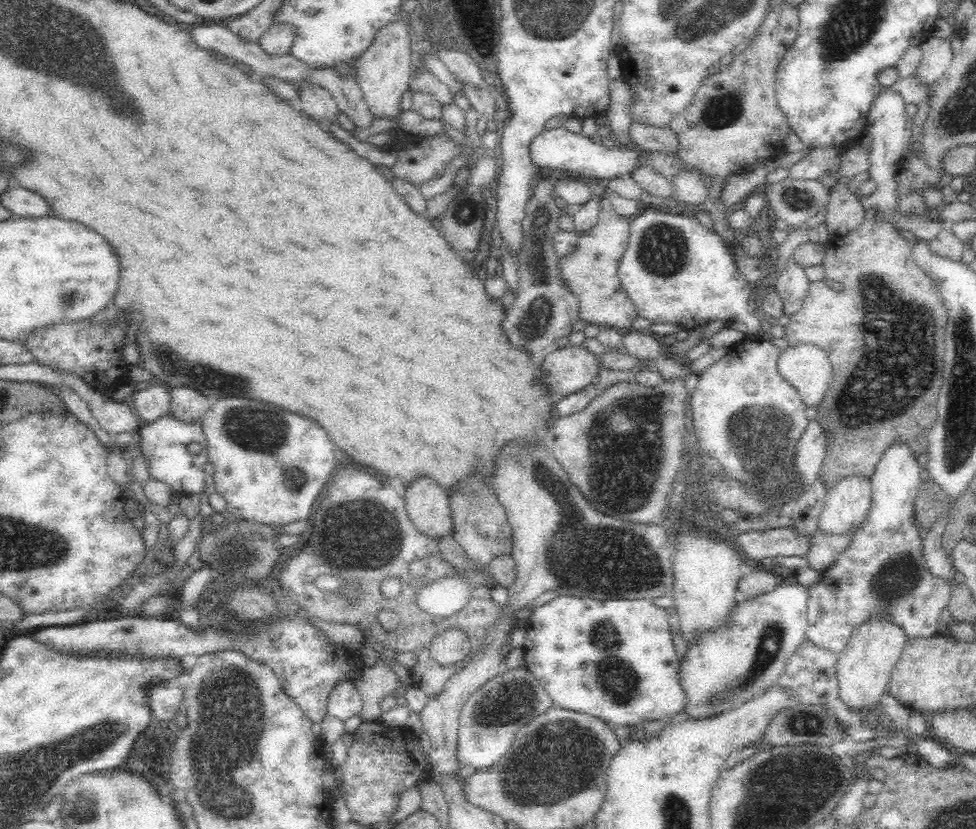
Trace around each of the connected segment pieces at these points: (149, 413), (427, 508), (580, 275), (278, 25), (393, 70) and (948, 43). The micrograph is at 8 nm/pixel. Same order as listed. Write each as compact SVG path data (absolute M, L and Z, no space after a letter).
M166 382L150 384L143 390L133 394L133 404L136 414L146 423L156 420L160 415L170 411L172 404L172 387Z
M420 478L412 486L406 486L402 494L406 499L408 515L420 532L436 541L454 537L454 509L441 486L429 478Z
M608 191L597 198L597 203L598 225L590 230L589 235L579 237L574 254L560 258L562 279L580 299L581 320L625 331L632 328L634 320L638 318L634 301L618 275L622 256L630 246L630 229L628 222L614 211Z
M273 21L259 38L266 52L274 56L290 54L298 36L298 25L288 21Z
M401 19L381 26L372 42L359 54L356 60L357 84L368 113L374 118L389 118L397 122L396 118L403 113L402 96L411 90L410 61L409 27Z
M932 34L921 42L922 64L916 74L932 84L936 78L946 73L954 58L954 42L952 38L936 38Z

